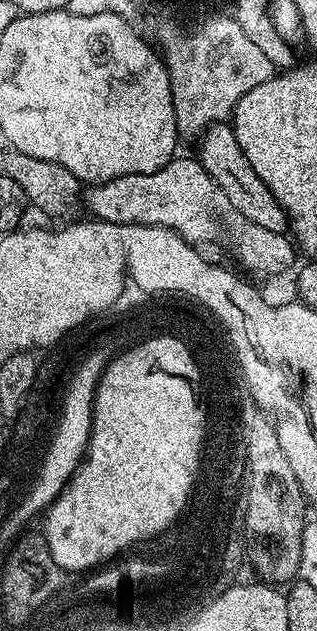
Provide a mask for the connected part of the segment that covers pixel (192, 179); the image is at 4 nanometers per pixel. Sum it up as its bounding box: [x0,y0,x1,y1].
[87,156,294,278]

